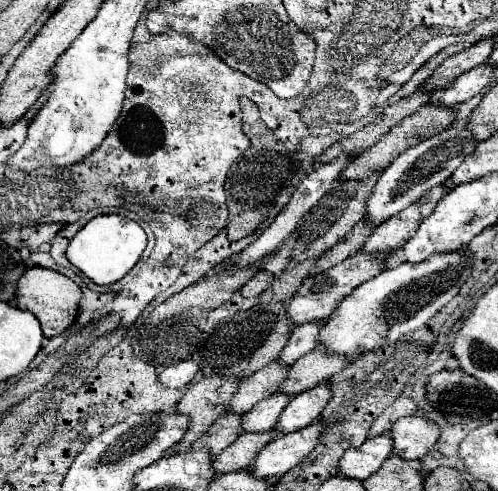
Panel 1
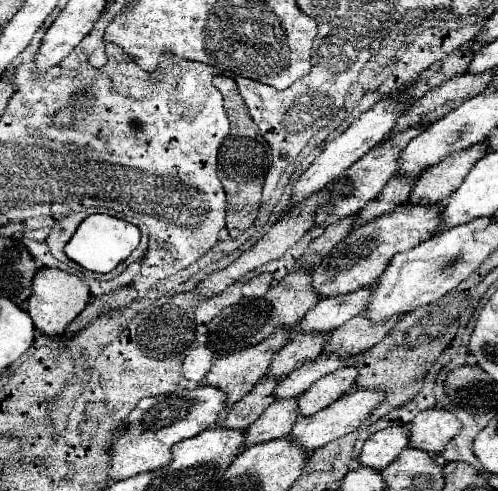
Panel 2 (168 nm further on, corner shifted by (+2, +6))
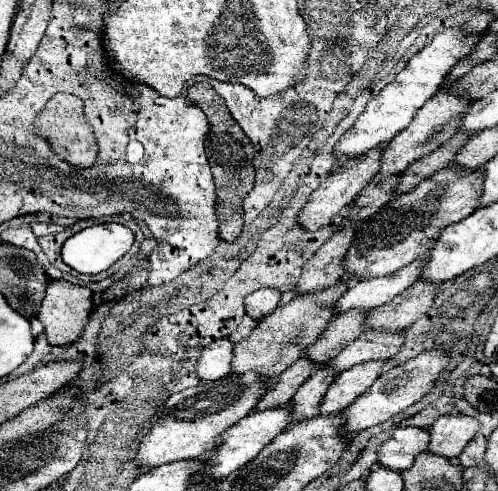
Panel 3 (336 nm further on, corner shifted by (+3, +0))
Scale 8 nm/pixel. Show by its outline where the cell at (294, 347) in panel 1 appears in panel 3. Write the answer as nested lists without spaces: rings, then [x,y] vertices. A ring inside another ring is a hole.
[[[416,260],[384,278],[366,278],[364,282],[352,284],[336,304],[338,312],[346,312],[352,308],[372,310],[390,302],[394,296],[398,296],[416,282],[416,274],[420,274],[420,262],[424,260]]]

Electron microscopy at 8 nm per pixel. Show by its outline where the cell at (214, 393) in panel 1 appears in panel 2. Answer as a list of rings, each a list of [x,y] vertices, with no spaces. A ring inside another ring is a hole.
[[[279,330],[279,332],[271,334],[267,340],[263,340],[261,344],[255,344],[255,346],[251,346],[251,348],[245,348],[245,350],[239,350],[239,352],[233,352],[233,354],[229,354],[229,356],[225,356],[225,358],[215,360],[213,368],[211,368],[209,374],[205,376],[203,384],[205,384],[205,386],[219,388],[219,390],[227,396],[227,400],[225,400],[227,408],[233,406],[237,400],[241,400],[241,398],[263,378],[263,374],[265,374],[267,368],[269,368],[271,356],[285,344],[285,340],[287,340],[287,334],[285,334],[283,330]]]

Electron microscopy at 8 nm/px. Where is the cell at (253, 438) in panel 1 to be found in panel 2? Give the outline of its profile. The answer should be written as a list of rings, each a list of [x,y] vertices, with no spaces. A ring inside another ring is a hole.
[[[297,398],[273,402],[261,416],[255,420],[243,440],[243,448],[249,448],[253,444],[261,444],[263,440],[277,440],[281,436],[287,436],[297,420]]]

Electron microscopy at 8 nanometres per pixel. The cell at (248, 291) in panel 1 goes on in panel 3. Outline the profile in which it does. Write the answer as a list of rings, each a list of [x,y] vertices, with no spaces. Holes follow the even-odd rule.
[[[262,288],[250,296],[246,296],[244,304],[246,304],[246,314],[254,320],[262,320],[264,316],[272,314],[278,308],[282,292],[274,290],[274,288]]]

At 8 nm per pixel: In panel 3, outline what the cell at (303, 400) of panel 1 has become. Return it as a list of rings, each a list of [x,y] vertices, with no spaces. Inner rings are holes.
[[[364,362],[360,366],[352,366],[344,370],[336,382],[328,388],[320,412],[322,414],[336,414],[344,408],[348,408],[358,396],[362,396],[374,380],[386,370],[386,362]]]

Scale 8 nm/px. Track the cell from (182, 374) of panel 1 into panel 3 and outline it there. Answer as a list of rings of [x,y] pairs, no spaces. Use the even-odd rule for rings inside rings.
[[[220,338],[212,342],[208,348],[202,350],[202,356],[198,360],[198,378],[200,380],[220,380],[226,374],[230,374],[234,358],[234,342],[228,338]]]

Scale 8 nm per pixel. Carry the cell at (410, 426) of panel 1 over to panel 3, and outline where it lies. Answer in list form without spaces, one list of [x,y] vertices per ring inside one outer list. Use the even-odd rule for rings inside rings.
[[[440,416],[430,426],[430,452],[446,458],[458,458],[478,430],[480,422],[472,416]]]

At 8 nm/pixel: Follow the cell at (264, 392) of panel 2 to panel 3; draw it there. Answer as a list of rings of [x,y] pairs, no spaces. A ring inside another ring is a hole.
[[[300,358],[298,362],[294,362],[288,370],[284,370],[278,376],[278,382],[274,382],[268,390],[268,394],[258,402],[256,410],[268,410],[268,408],[276,408],[280,404],[286,404],[288,400],[292,400],[292,396],[296,394],[296,390],[304,384],[304,380],[308,380],[312,376],[312,372],[318,368],[316,362],[308,362],[308,358]]]

